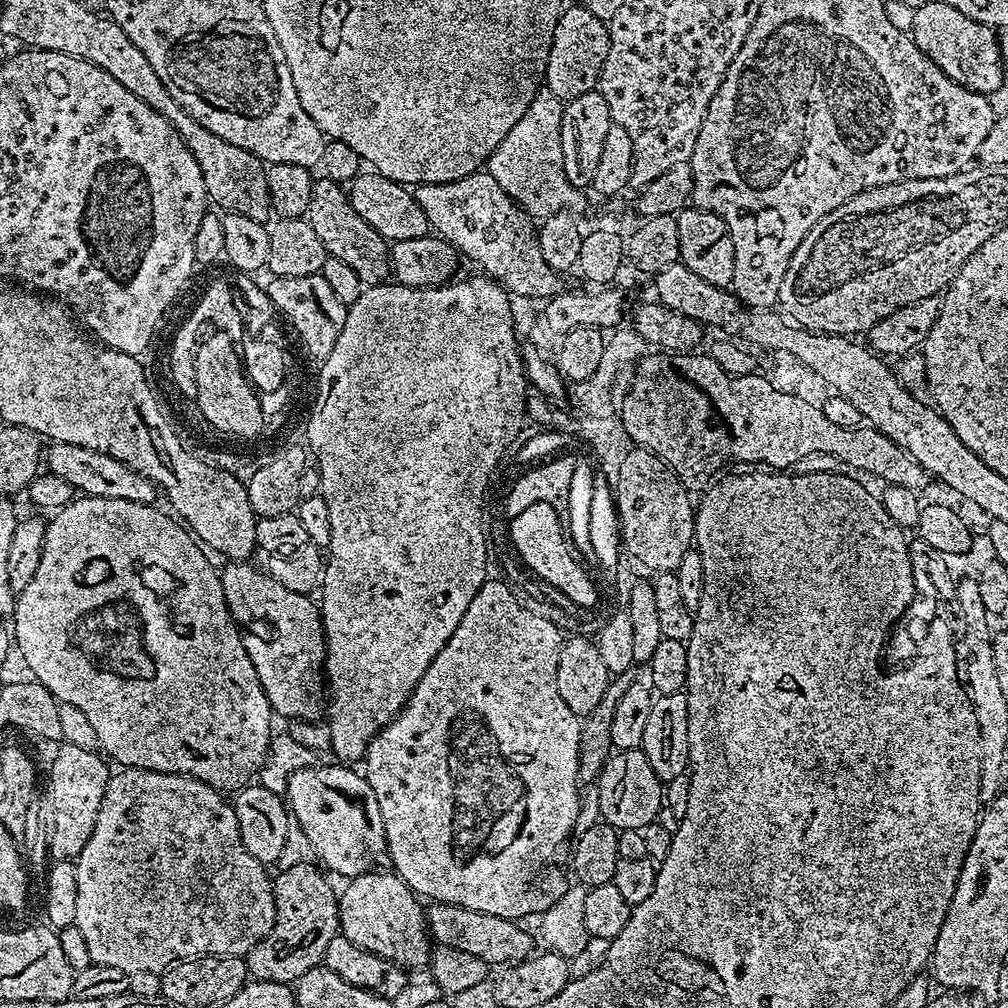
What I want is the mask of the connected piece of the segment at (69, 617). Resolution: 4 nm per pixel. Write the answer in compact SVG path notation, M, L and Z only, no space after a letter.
M83 494L77 495L69 504L55 509L51 513L52 521L49 519L45 523L38 568L30 579L30 584L16 598L14 648L15 651L20 651L25 666L33 672L29 673L37 684L46 686L46 690L50 690L50 694L61 704L78 706L78 710L86 714L90 726L94 726L94 734L98 734L98 742L105 757L113 761L116 759L117 765L125 768L145 768L151 772L192 776L221 793L232 794L249 783L263 768L268 758L268 746L274 735L274 713L258 682L254 662L250 662L250 654L246 654L244 637L226 606L217 565L208 561L209 553L179 519L173 518L167 511L159 512L158 509L159 507L151 504L126 502L122 498L107 500Z

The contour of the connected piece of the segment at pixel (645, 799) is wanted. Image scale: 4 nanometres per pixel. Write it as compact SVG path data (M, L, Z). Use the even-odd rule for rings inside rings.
M643 747L622 748L613 751L604 763L598 777L600 784L600 812L603 823L613 828L645 828L648 824L657 823L661 808L665 807L665 785L654 774L650 758L646 758Z

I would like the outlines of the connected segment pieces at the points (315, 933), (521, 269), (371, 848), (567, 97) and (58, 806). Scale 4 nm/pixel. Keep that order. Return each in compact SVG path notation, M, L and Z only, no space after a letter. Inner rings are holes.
M298 862L298 866L280 868L277 873L272 881L276 903L274 926L248 952L248 975L252 980L292 986L302 974L323 961L330 938L340 932L340 902L337 889L332 889L329 877L315 863Z
M488 171L471 172L466 178L458 178L454 182L445 184L418 184L415 185L414 195L418 206L422 206L426 214L431 231L447 244L451 244L461 257L469 256L480 267L477 269L481 273L500 281L513 297L551 298L557 295L561 287L559 286L561 277L547 265L542 256L537 240L537 229L534 226L532 229L533 221L520 205L513 204L512 199L505 194L502 186L498 186L498 182L494 182L494 178Z
M331 763L297 768L288 777L286 803L302 834L310 838L313 857L329 873L337 872L343 878L365 876L379 869L388 855L382 810L378 810L378 798L374 798L374 790L363 774L357 769L355 772L355 767Z
M573 3L560 13L554 26L550 42L550 54L544 67L543 83L547 91L553 92L565 102L578 98L578 94L593 91L599 85L600 71L608 53L608 25L594 18L590 10Z
M61 743L59 747L52 760L52 777L48 780L48 796L52 799L53 812L48 852L53 861L75 861L82 854L82 846L90 842L90 834L94 834L94 822L98 822L98 810L108 785L109 761L97 751L82 750L79 746L66 743Z

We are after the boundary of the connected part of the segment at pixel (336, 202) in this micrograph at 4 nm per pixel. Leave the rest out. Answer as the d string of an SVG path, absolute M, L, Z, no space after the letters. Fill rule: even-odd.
M323 178L313 179L306 218L310 226L314 226L314 234L322 238L322 246L328 251L329 256L342 258L342 262L346 262L346 266L350 266L354 274L358 274L358 278L365 286L389 279L389 241L380 236L378 230L374 230L362 218L358 218L358 210L354 210L354 206L348 201L347 191L341 185Z

